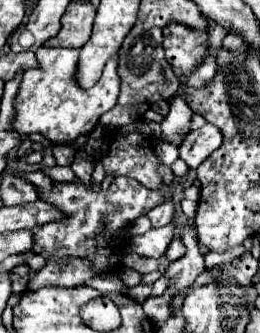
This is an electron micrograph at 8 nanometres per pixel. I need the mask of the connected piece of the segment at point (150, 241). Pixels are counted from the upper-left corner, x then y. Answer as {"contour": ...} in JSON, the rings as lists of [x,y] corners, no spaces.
{"contour":[[[168,224],[164,228],[152,228],[146,234],[138,234],[132,238],[132,250],[142,258],[160,258],[170,240],[174,236],[174,224]]]}

